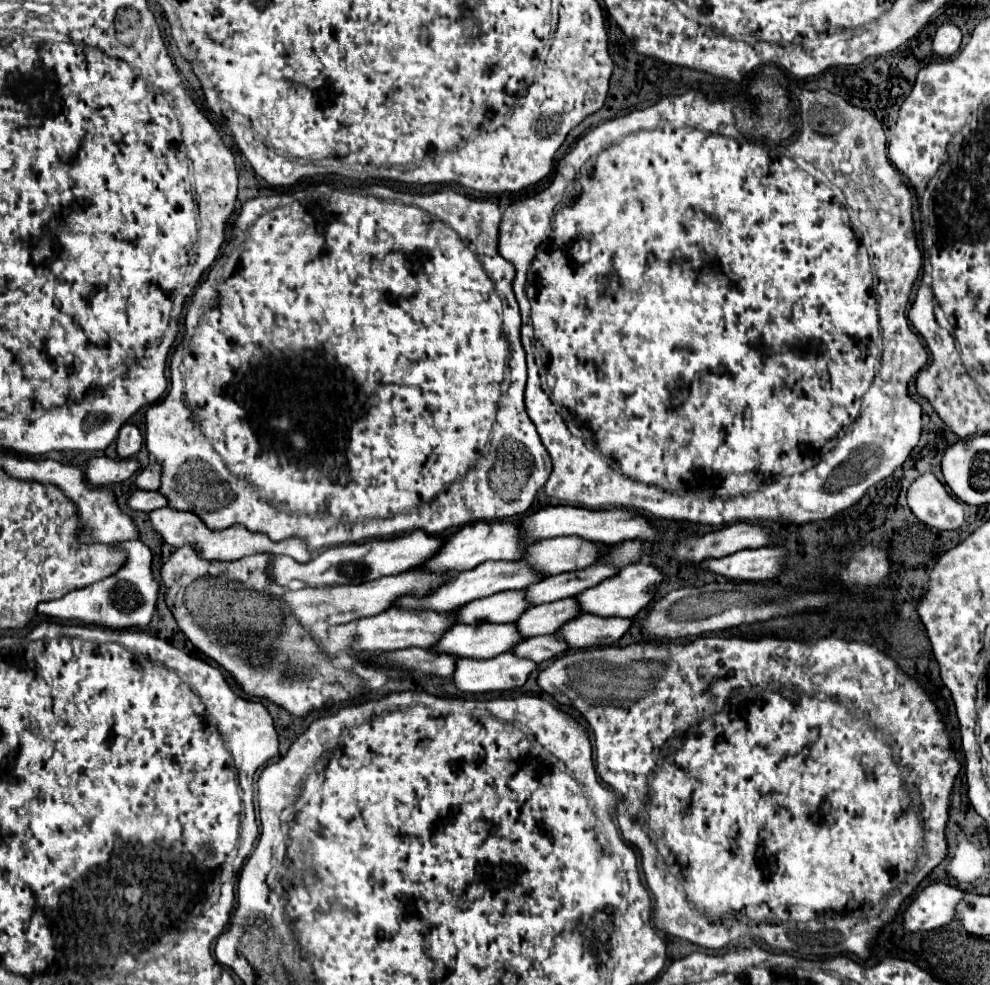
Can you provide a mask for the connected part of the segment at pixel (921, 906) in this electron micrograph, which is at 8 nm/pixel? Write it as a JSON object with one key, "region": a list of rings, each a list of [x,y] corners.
{"region":[[[944,882],[930,884],[908,906],[904,914],[904,928],[908,932],[934,930],[950,924],[956,918],[956,906],[964,898],[964,892]]]}

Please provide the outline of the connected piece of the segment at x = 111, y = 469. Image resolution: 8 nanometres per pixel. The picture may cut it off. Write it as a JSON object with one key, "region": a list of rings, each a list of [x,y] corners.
{"region":[[[92,458],[88,462],[88,482],[94,486],[110,486],[116,482],[128,480],[136,470],[140,468],[140,462],[134,458],[126,460],[112,460],[112,458]]]}

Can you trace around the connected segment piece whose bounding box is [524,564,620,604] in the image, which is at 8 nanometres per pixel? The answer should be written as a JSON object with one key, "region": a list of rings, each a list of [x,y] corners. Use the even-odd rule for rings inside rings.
{"region":[[[596,564],[580,572],[564,572],[556,576],[546,576],[544,580],[528,586],[524,592],[530,604],[556,602],[562,598],[570,598],[576,592],[582,592],[584,588],[592,588],[592,584],[600,584],[600,580],[608,580],[608,576],[616,576],[616,572],[620,570],[608,568],[606,564]]]}

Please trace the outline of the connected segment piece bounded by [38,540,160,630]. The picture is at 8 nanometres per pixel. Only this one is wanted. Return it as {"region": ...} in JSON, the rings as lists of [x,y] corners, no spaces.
{"region":[[[130,540],[118,546],[124,546],[124,550],[128,552],[128,560],[114,576],[98,580],[90,584],[88,588],[72,590],[54,602],[42,602],[38,606],[38,612],[48,618],[78,620],[80,624],[104,626],[112,630],[122,630],[132,626],[146,628],[154,616],[158,592],[160,592],[160,582],[152,574],[152,552],[140,540]]]}

